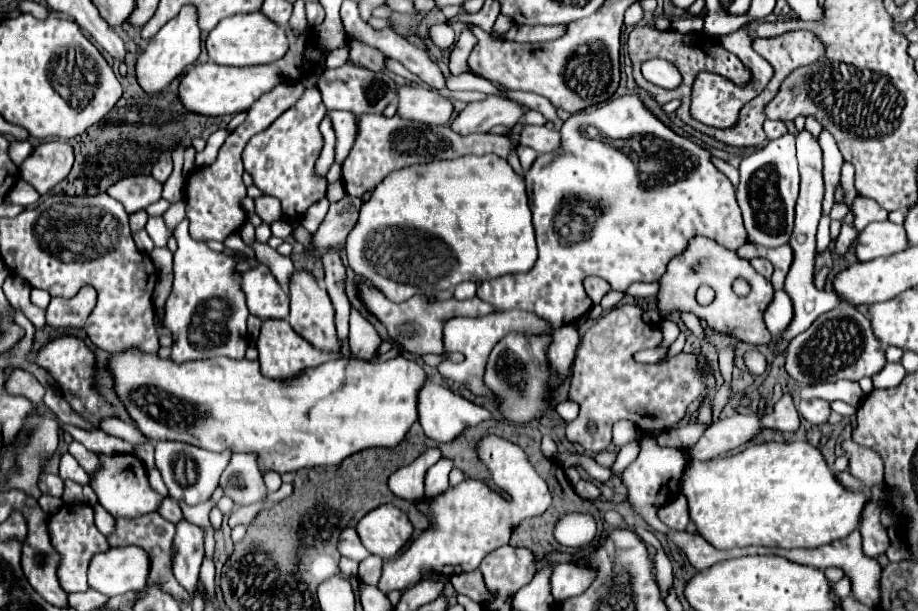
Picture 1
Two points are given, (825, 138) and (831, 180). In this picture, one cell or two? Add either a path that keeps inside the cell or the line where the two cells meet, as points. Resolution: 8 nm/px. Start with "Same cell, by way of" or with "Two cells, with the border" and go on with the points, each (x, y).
Same cell, by way of (830, 159)

